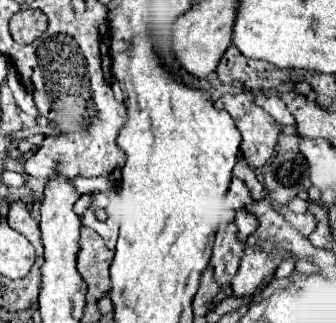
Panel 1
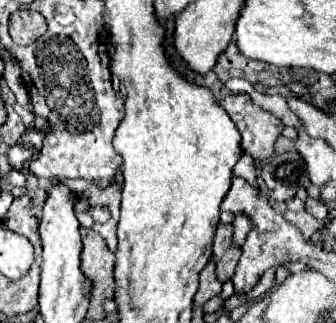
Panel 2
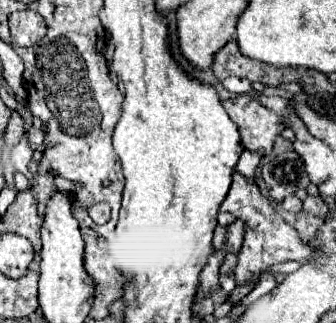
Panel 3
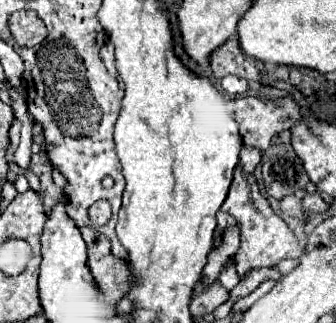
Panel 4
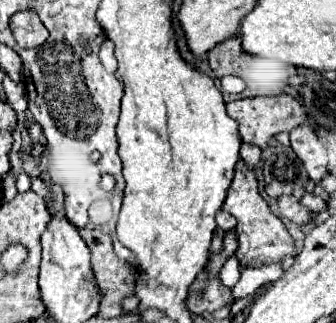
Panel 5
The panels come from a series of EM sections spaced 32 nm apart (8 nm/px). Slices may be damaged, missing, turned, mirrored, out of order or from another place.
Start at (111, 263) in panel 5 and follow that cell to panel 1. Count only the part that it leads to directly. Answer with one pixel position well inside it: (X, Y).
(94, 264)

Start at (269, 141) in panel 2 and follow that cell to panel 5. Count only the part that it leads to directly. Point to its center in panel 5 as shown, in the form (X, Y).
(260, 118)

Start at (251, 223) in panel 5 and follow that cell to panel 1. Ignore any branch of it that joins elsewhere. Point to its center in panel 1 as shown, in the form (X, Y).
(275, 241)

